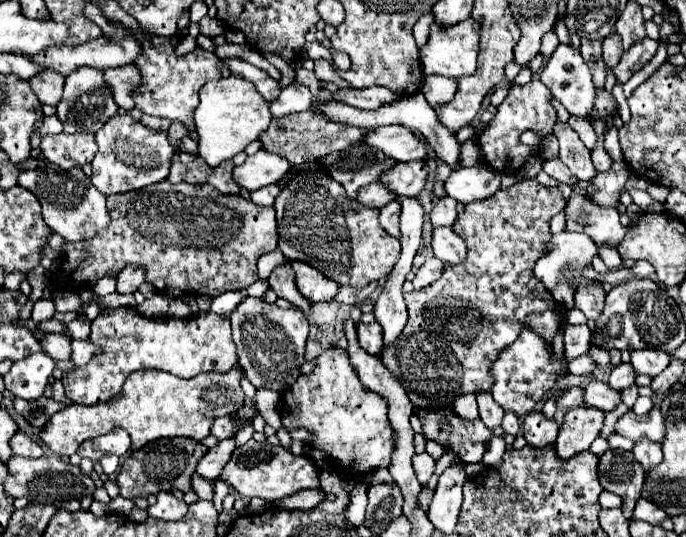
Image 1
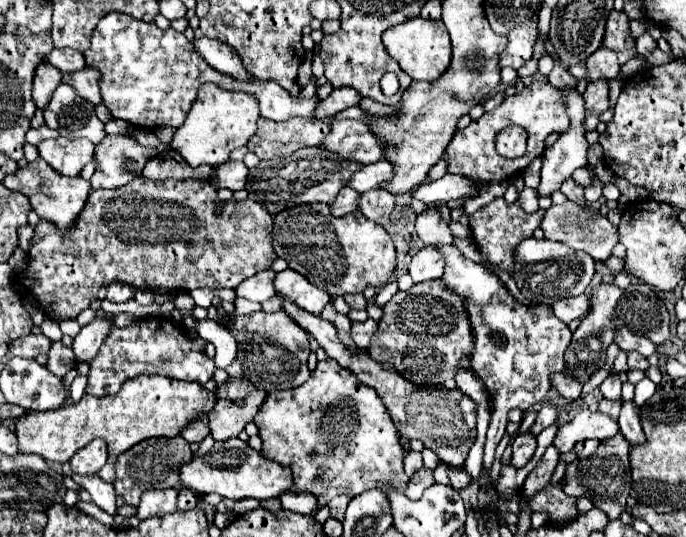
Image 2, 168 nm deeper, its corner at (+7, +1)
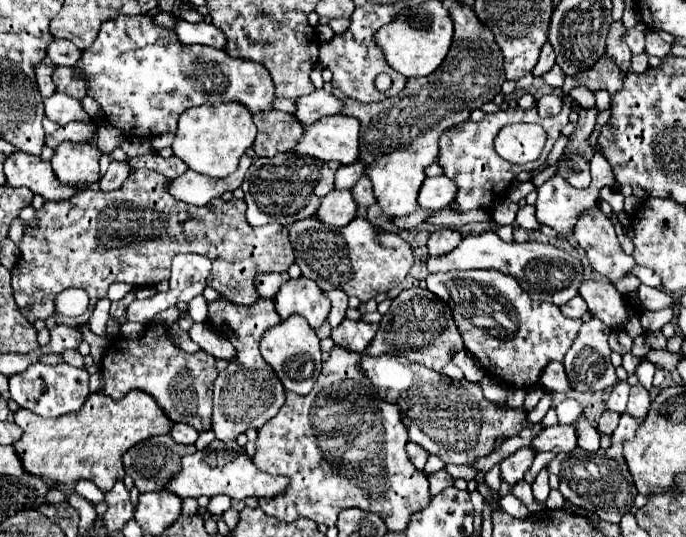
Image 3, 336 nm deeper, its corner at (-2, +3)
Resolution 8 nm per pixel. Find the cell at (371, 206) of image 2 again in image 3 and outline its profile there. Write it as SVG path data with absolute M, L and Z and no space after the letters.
M361 178L361 180L351 188L351 194L353 194L353 200L355 200L359 206L371 206L371 204L375 204L375 202L373 202L373 188L371 188L369 178Z

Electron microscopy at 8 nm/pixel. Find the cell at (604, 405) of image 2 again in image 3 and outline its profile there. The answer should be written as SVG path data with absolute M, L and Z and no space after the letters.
M609 410L603 412L603 416L601 416L599 424L597 424L597 432L599 432L599 434L607 434L607 436L611 436L613 430L617 428L619 418L621 418L619 414L609 414Z

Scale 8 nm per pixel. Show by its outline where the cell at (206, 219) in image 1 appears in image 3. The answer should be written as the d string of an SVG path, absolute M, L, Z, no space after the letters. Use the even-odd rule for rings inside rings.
M131 170L125 184L115 192L103 192L97 186L79 190L73 198L67 200L47 200L37 212L37 228L25 226L23 238L19 242L19 260L17 268L11 270L13 296L17 296L17 308L27 322L45 320L49 316L57 318L57 324L85 324L97 304L97 300L107 298L107 288L113 282L127 282L133 286L157 286L163 280L169 280L171 260L181 252L197 252L213 262L213 272L209 276L209 286L215 288L233 304L253 304L257 302L255 278L263 272L287 272L295 262L293 246L289 242L289 232L281 224L265 224L253 228L245 220L245 202L213 198L205 206L189 206L177 202L165 190L167 178L153 170ZM65 288L85 288L91 298L91 304L83 316L65 318L55 310L55 296Z

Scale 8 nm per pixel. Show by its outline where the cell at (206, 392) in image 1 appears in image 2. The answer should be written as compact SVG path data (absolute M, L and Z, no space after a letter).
M140 374L122 384L116 396L88 396L78 404L68 404L52 412L32 412L16 422L16 436L20 452L34 452L48 462L68 462L78 448L94 438L108 440L108 464L98 474L106 482L114 482L116 456L132 448L140 440L154 436L178 436L190 422L208 416L216 406L216 390L206 390L200 382L178 382L158 374Z

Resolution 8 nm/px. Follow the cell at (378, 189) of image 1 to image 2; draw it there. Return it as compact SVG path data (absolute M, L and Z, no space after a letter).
M348 186L338 192L338 198L334 200L334 204L330 204L330 210L334 216L346 216L358 210L358 204L360 204L360 194Z

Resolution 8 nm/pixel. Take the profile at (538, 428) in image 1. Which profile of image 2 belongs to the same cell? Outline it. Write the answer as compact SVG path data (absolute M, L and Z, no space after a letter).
M532 432L518 434L512 442L512 466L522 468L536 450L536 436Z

